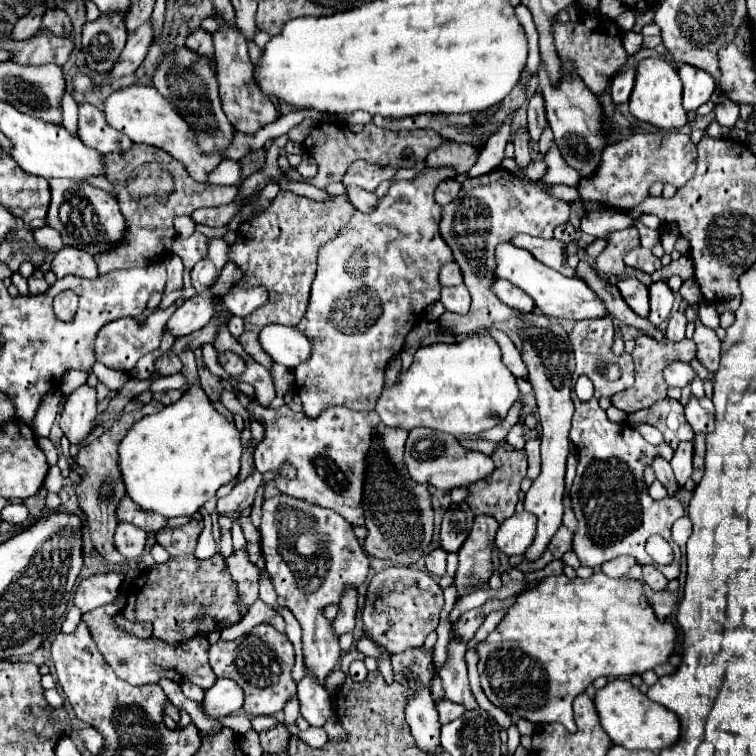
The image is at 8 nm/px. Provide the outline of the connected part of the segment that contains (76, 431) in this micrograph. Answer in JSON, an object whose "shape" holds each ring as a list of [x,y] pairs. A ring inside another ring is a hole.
{"shape":[[[83,385],[71,393],[69,401],[63,407],[59,425],[65,433],[65,437],[69,439],[69,443],[79,445],[79,443],[87,441],[87,437],[91,435],[95,417],[97,417],[95,389]]]}

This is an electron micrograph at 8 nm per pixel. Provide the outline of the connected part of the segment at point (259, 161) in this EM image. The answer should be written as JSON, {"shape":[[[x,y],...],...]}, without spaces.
{"shape":[[[255,151],[255,153],[247,155],[247,157],[243,157],[243,177],[255,173],[263,165],[263,161],[265,161],[265,153],[263,151]]]}

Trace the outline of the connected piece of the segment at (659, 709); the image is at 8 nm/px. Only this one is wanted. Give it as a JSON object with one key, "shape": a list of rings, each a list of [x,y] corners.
{"shape":[[[627,679],[609,681],[603,689],[597,689],[593,701],[601,727],[615,745],[623,745],[625,749],[661,751],[679,739],[679,717],[663,705],[647,699],[647,695],[633,687]]]}

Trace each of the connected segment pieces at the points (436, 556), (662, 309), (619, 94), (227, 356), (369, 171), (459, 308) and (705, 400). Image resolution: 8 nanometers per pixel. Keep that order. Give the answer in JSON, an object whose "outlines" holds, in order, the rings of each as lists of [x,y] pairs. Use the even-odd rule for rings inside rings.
{"outlines":[[[[433,549],[427,557],[425,557],[425,567],[429,573],[433,573],[435,577],[443,577],[445,575],[445,559],[447,553],[443,549]]],[[[655,281],[649,287],[649,297],[651,297],[649,321],[653,325],[661,325],[671,315],[675,293],[671,291],[671,287],[665,281]]],[[[629,69],[629,71],[625,71],[625,73],[619,73],[619,75],[613,77],[609,95],[611,95],[611,101],[613,101],[615,105],[627,103],[629,95],[631,95],[631,89],[633,89],[633,79],[635,79],[635,71],[633,71],[633,69]]],[[[233,351],[219,353],[219,363],[231,377],[239,377],[245,371],[245,361],[239,355],[235,355]]],[[[355,161],[343,175],[341,183],[347,187],[357,185],[357,187],[363,187],[365,191],[375,191],[381,181],[393,179],[395,171],[397,171],[395,167],[375,167],[365,161]]],[[[457,285],[457,287],[443,287],[441,289],[441,303],[447,311],[455,311],[455,313],[467,313],[469,311],[469,291],[465,285]]],[[[691,395],[685,405],[685,417],[695,433],[699,433],[699,431],[711,433],[713,431],[713,421],[715,421],[713,413],[715,413],[715,409],[713,409],[713,401],[709,397]]]]}

